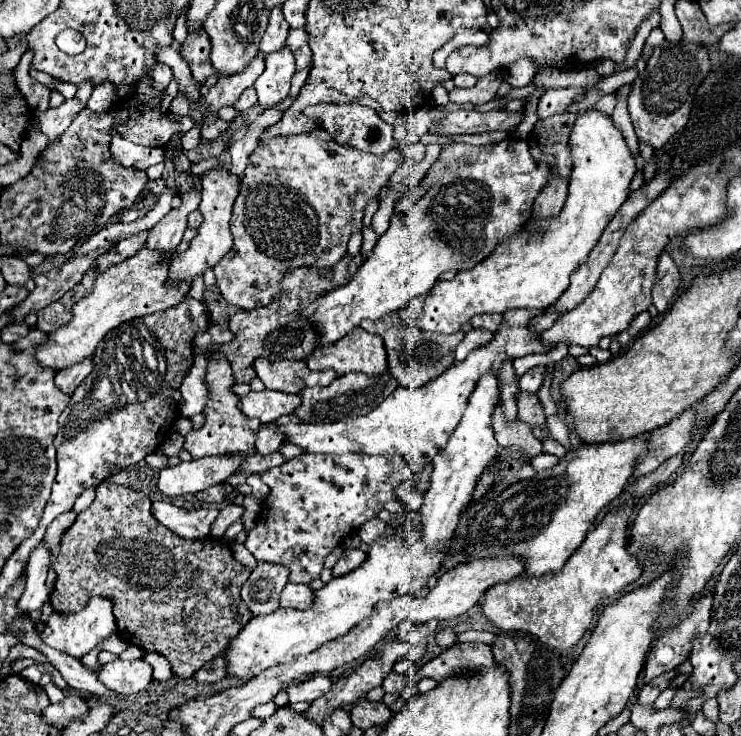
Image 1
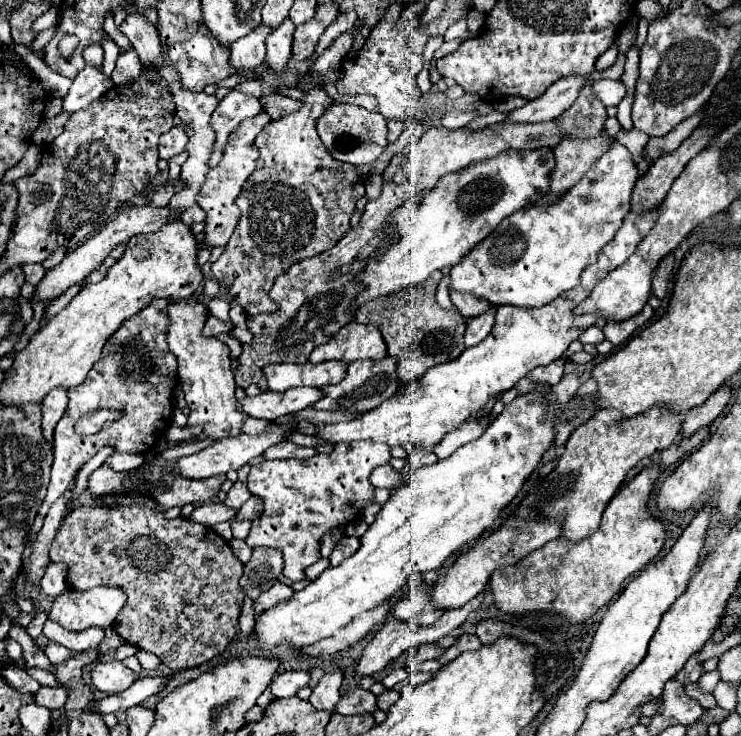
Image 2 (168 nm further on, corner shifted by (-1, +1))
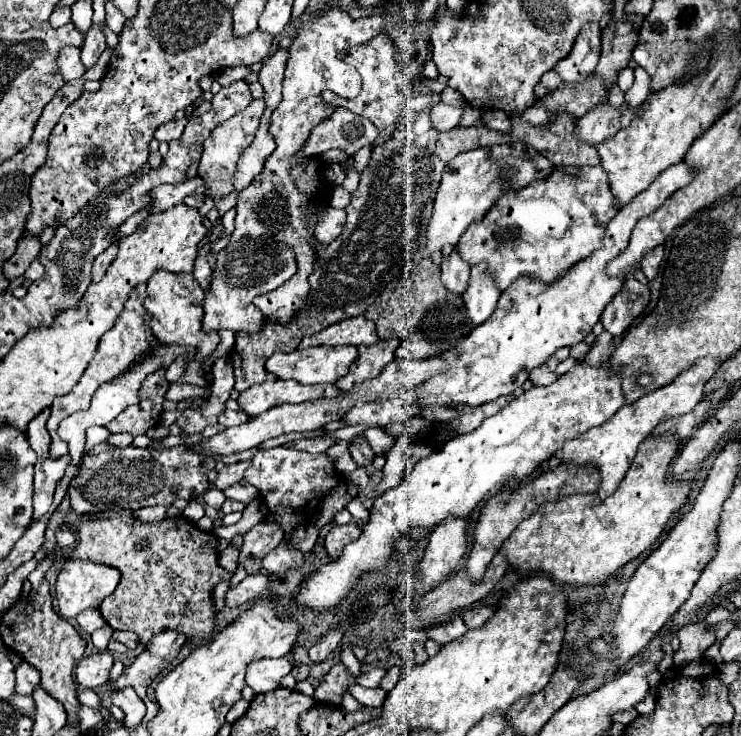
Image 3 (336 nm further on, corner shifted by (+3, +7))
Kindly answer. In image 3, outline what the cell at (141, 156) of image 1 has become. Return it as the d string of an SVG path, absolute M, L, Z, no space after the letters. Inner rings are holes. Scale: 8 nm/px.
M173 119L173 121L161 125L161 127L155 131L155 139L157 139L157 141L173 141L173 139L181 137L185 125L187 125L187 119Z

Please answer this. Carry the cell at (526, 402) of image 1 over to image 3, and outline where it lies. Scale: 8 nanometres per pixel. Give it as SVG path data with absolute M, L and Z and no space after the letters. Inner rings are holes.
M546 364L536 367L531 371L531 381L534 386L547 386L557 380L558 375L548 370Z

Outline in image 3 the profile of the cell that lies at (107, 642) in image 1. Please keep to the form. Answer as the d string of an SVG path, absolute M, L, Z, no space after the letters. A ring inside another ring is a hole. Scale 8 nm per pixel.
M85 609L77 615L77 623L85 633L93 633L95 629L101 629L105 625L105 619L101 617L99 609Z

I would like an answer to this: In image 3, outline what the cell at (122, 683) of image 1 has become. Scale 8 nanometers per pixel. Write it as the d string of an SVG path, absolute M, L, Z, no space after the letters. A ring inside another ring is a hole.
M99 651L81 659L75 667L75 683L87 689L95 689L107 683L109 669L113 667L113 655L109 651Z

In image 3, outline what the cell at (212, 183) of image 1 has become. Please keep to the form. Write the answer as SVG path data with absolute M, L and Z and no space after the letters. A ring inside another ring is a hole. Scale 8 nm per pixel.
M253 99L247 109L243 109L241 113L233 115L231 119L223 121L221 125L217 125L217 129L213 129L213 133L209 135L209 139L203 145L205 149L203 149L203 155L201 155L201 161L199 161L199 175L209 185L205 195L219 197L219 195L231 193L231 189L233 189L231 179L233 179L237 161L239 161L241 153L251 145L251 141L255 137L255 131L259 127L259 119L261 119L263 111L265 111L265 101L263 99Z

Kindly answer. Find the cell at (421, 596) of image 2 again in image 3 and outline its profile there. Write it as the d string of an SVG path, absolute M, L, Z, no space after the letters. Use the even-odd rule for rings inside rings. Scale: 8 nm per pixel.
M449 517L443 525L437 525L429 535L425 557L421 561L423 585L433 589L443 583L449 573L459 565L467 551L467 517Z

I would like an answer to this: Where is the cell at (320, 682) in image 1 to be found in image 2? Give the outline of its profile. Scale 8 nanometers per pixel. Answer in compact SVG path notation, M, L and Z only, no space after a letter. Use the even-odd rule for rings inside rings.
M285 671L271 683L271 693L277 699L293 697L303 687L309 687L309 673L307 671Z

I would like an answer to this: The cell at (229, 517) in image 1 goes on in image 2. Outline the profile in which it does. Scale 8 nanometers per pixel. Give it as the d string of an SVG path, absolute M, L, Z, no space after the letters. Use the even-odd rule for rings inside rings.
M237 481L237 483L231 487L231 491L227 493L227 499L223 501L223 505L237 511L237 507L241 507L249 497L251 497L251 493L249 493L247 485L241 483L241 481Z

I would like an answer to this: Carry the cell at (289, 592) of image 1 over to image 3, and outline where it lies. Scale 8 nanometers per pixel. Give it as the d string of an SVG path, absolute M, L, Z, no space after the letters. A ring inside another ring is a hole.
M257 573L257 575L247 575L239 585L231 587L225 595L225 605L227 607L239 607L243 603L251 603L257 597L261 597L267 589L267 577Z

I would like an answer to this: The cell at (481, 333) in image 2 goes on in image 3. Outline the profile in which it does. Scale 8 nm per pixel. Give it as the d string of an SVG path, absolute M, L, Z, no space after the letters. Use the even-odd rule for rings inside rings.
M485 263L473 265L469 289L465 289L465 293L463 293L463 301L465 301L467 313L475 325L481 325L485 319L491 317L491 313L497 307L499 295L501 295L501 289L497 289L497 285L493 285L493 277L489 277Z

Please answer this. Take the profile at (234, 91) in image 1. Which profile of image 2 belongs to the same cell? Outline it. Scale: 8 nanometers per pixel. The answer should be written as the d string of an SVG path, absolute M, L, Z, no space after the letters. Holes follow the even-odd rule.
M259 25L253 33L241 37L231 45L229 65L237 69L237 75L245 81L257 79L257 67L265 61L265 39L269 35L269 27Z

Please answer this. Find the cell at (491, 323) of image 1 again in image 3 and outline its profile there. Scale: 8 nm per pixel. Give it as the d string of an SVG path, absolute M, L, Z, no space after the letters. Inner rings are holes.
M457 247L451 251L451 255L443 257L441 263L441 281L445 287L457 295L461 295L467 289L469 283L469 265L467 261L461 261Z

